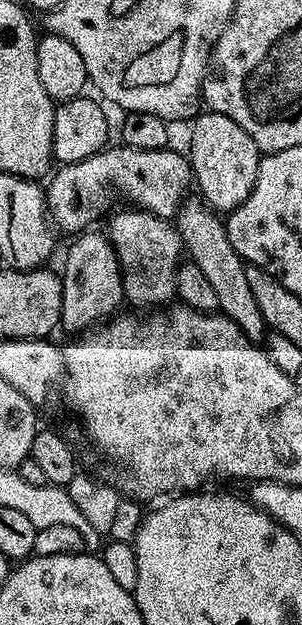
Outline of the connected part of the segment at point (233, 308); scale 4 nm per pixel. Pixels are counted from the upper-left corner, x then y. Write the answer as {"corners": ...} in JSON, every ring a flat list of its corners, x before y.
{"corners":[[185,198,179,204,178,214,174,219,183,250,186,255,188,253,187,258,196,263,210,281,214,288,214,297,218,297,219,310,240,326,247,339,263,340,266,324,258,309,258,301,254,301,254,293,250,293,250,281,246,281,246,264,234,245,230,245,225,220,213,208,205,205,199,198,196,199]]}

